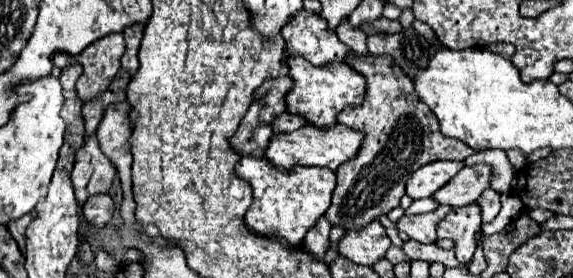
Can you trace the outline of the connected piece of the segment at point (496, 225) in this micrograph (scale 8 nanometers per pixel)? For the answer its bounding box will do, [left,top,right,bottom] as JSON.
[482,192,524,238]

